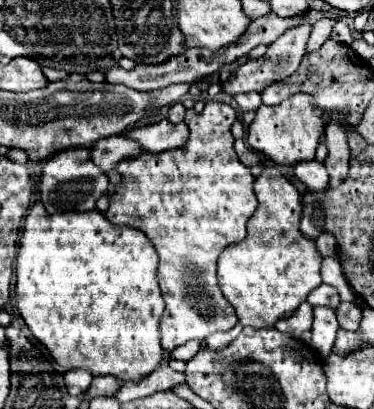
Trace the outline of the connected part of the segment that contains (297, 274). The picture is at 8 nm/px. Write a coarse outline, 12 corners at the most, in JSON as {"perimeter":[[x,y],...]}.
{"perimeter":[[275,168],[255,180],[247,238],[219,258],[243,326],[291,316],[321,284],[303,200]]}

